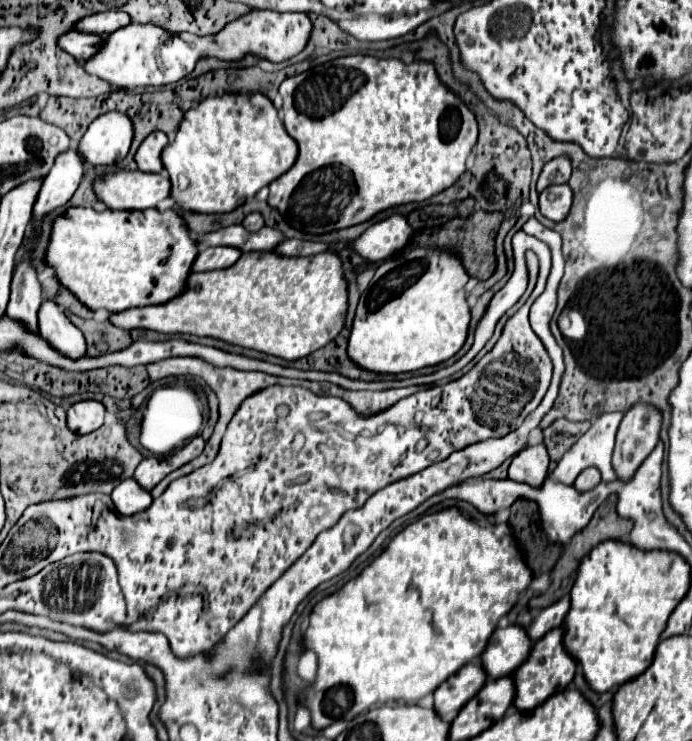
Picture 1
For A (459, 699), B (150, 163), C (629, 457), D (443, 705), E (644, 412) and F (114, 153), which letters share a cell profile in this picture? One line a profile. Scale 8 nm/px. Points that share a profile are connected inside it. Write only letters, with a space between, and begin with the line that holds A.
A D
B
C E
F

